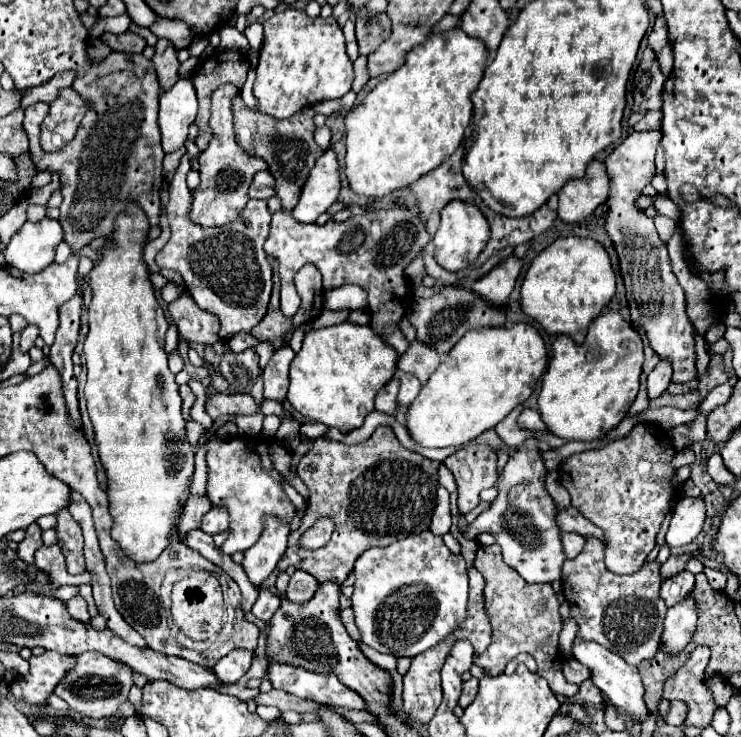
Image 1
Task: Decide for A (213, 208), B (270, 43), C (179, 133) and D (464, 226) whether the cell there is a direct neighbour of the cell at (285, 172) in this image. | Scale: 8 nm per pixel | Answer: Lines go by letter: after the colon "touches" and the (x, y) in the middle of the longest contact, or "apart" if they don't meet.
A: touches (238, 142)
B: touches (285, 117)
C: apart
D: apart

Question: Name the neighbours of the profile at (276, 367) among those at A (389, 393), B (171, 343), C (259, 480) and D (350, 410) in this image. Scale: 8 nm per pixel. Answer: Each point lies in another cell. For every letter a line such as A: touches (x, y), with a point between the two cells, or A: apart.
A: apart
B: apart
C: apart
D: touches (289, 375)

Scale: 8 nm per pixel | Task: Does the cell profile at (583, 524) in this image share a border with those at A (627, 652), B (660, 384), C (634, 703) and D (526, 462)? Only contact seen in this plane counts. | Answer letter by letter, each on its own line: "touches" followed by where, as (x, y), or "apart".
A: touches (594, 535)
B: apart
C: apart
D: touches (556, 520)

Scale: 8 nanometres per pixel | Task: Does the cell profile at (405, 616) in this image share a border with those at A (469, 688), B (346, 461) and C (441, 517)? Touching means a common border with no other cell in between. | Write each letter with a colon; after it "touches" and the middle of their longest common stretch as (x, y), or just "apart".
A: apart
B: touches (402, 538)
C: touches (435, 533)

